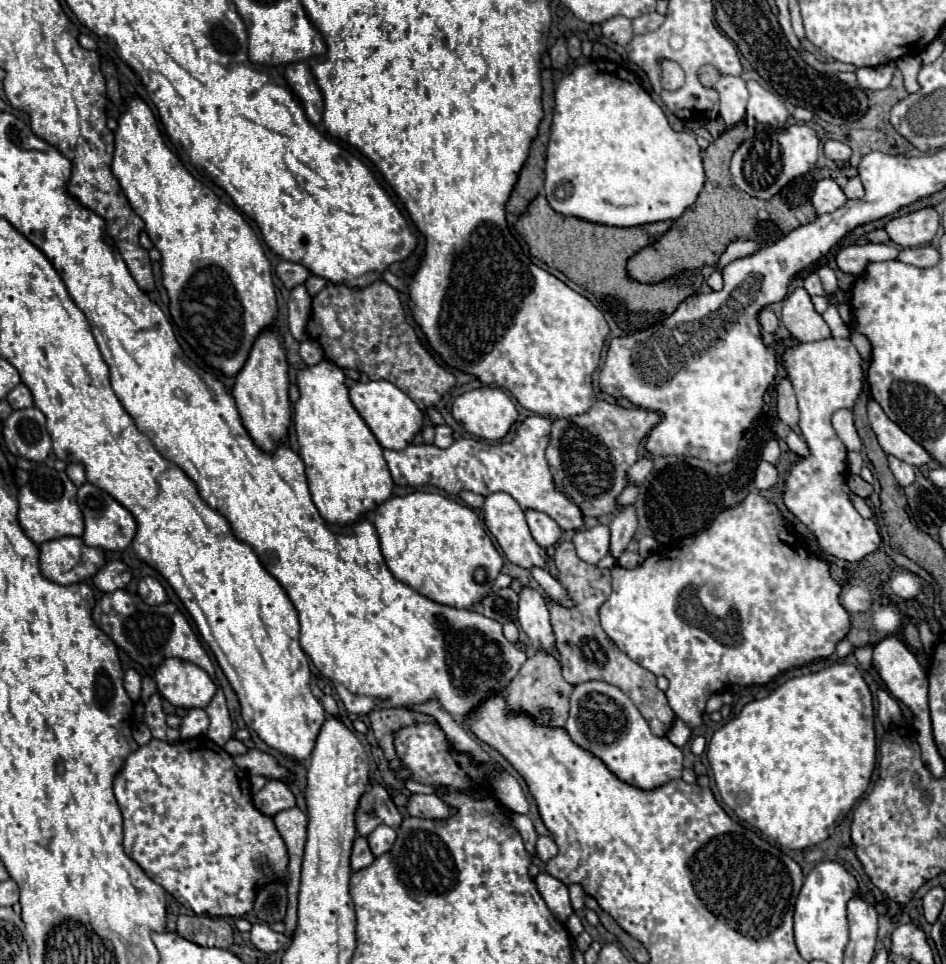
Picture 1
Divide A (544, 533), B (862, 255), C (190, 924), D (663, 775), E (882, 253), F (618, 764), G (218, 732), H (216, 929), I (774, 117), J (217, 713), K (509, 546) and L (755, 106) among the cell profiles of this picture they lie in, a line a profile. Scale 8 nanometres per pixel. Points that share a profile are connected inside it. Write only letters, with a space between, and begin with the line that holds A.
A
B E
C H
D F
G J
I L
K

